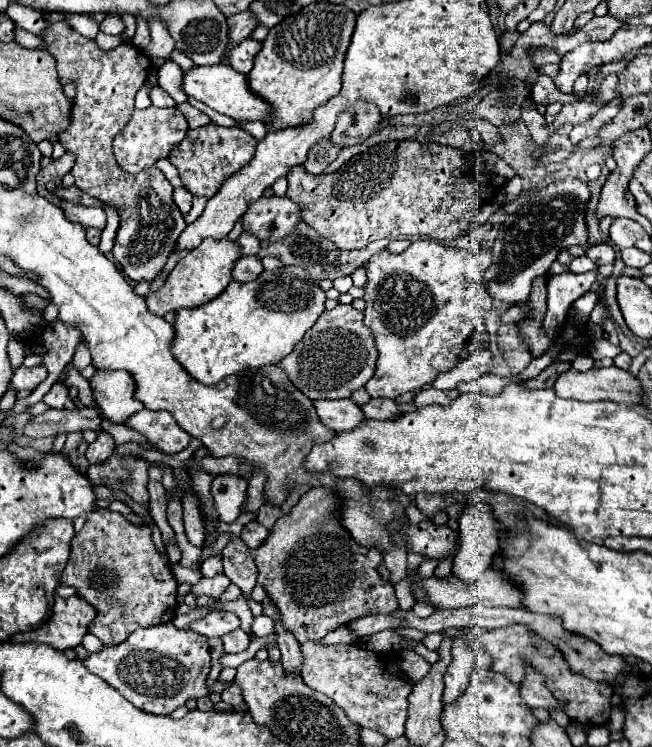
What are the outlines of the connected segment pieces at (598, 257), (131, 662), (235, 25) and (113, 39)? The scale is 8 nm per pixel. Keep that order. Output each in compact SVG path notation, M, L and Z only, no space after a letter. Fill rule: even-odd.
M596 244L596 246L592 246L592 248L586 252L586 256L588 256L590 260L594 260L598 266L614 264L614 260L616 260L616 252L614 252L614 248L612 248L610 244Z
M172 622L140 628L128 634L124 642L88 654L82 664L144 712L172 714L184 706L188 698L208 696L204 684L210 672L208 638L192 630L178 630Z
M250 10L234 14L232 18L228 18L228 46L226 46L226 52L222 56L222 64L230 62L230 50L236 44L240 44L244 38L248 38L254 28L256 28L256 20L252 18Z
M98 32L96 42L98 42L98 46L100 46L102 50L112 50L112 48L120 46L120 36L108 36L108 34L104 34L104 32Z

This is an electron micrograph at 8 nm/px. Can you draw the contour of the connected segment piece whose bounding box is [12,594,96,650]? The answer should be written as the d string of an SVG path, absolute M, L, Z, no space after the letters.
M77 594L70 598L54 596L54 610L50 620L32 632L14 634L16 642L44 642L56 650L74 648L82 642L88 622L92 622L96 610Z

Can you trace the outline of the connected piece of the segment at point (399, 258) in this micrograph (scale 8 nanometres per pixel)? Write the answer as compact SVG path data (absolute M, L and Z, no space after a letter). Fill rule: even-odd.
M434 240L412 242L402 254L392 254L388 248L384 248L376 252L366 266L368 282L364 286L364 324L374 334L378 362L374 376L364 388L372 398L398 398L404 392L416 392L424 384L434 382L440 372L446 372L460 362L462 350L490 312L486 306L482 306L484 270L478 266L478 260L472 252L444 246Z

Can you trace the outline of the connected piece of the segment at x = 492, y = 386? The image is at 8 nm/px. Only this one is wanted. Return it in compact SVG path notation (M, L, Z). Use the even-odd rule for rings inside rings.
M484 374L474 382L460 382L458 392L484 392L484 394L498 394L508 384L508 378L500 378L494 374Z

